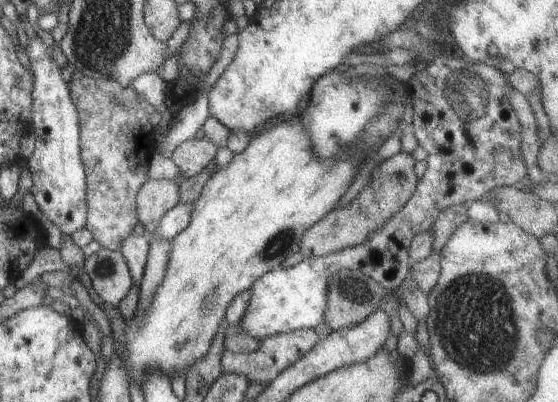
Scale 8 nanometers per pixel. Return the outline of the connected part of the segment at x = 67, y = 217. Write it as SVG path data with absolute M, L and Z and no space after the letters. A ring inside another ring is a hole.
M37 36L31 38L26 49L31 62L33 77L32 122L35 134L35 149L26 167L31 173L30 193L47 218L57 226L62 235L72 235L86 225L87 173L81 158L79 117L67 81L61 78L61 68L51 58L53 47L45 45Z

